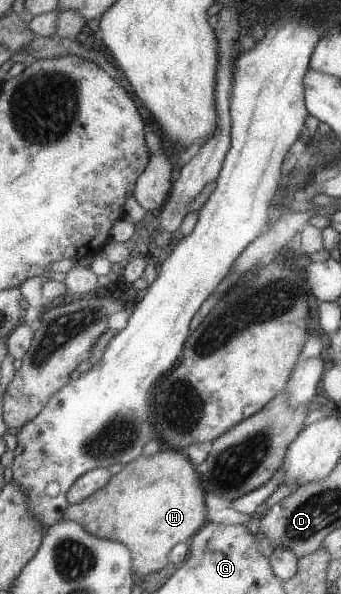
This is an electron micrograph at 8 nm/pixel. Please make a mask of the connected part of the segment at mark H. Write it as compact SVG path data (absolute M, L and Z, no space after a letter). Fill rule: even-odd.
M160 446L152 455L140 455L125 463L122 469L110 476L104 487L90 493L85 500L74 505L67 505L62 516L64 521L76 521L82 525L86 533L94 537L106 537L130 545L130 553L134 553L134 573L138 575L152 574L152 571L162 569L168 563L169 551L180 541L188 540L204 523L204 495L198 485L198 477L192 465L186 461L182 453L176 449Z

